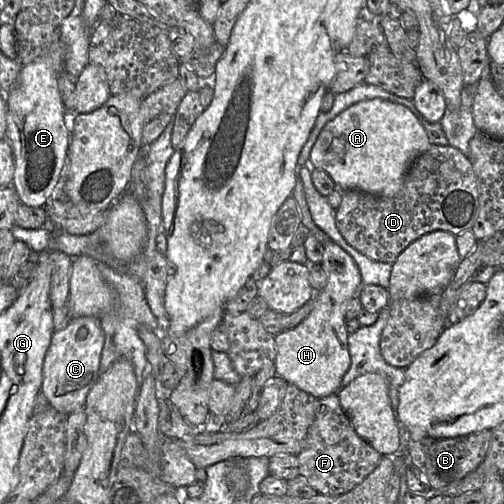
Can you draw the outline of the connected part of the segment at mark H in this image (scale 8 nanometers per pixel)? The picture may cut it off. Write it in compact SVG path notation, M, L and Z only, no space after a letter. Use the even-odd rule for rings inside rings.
M332 240L323 244L321 265L327 274L327 283L320 292L315 293L313 297L314 305L311 312L297 326L281 331L274 337L276 347L276 358L274 362L276 374L288 383L295 385L318 399L338 393L341 388L342 378L350 368L349 333L345 326L345 311L348 302L358 295L363 286L361 274L354 259Z

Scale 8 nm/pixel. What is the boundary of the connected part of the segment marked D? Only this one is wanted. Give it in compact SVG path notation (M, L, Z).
M432 145L422 153L411 165L408 170L403 187L401 191L392 198L378 197L371 194L361 192L359 190L345 190L342 191L342 200L339 207L336 209L336 226L340 231L341 235L356 250L358 250L363 255L366 255L372 260L384 263L393 264L400 253L406 249L413 241L417 240L421 236L436 231L442 230L452 233L453 235L459 235L460 233L469 230L473 227L479 210L479 191L478 191L478 180L475 172L473 170L472 164L469 159L457 148L450 145Z

